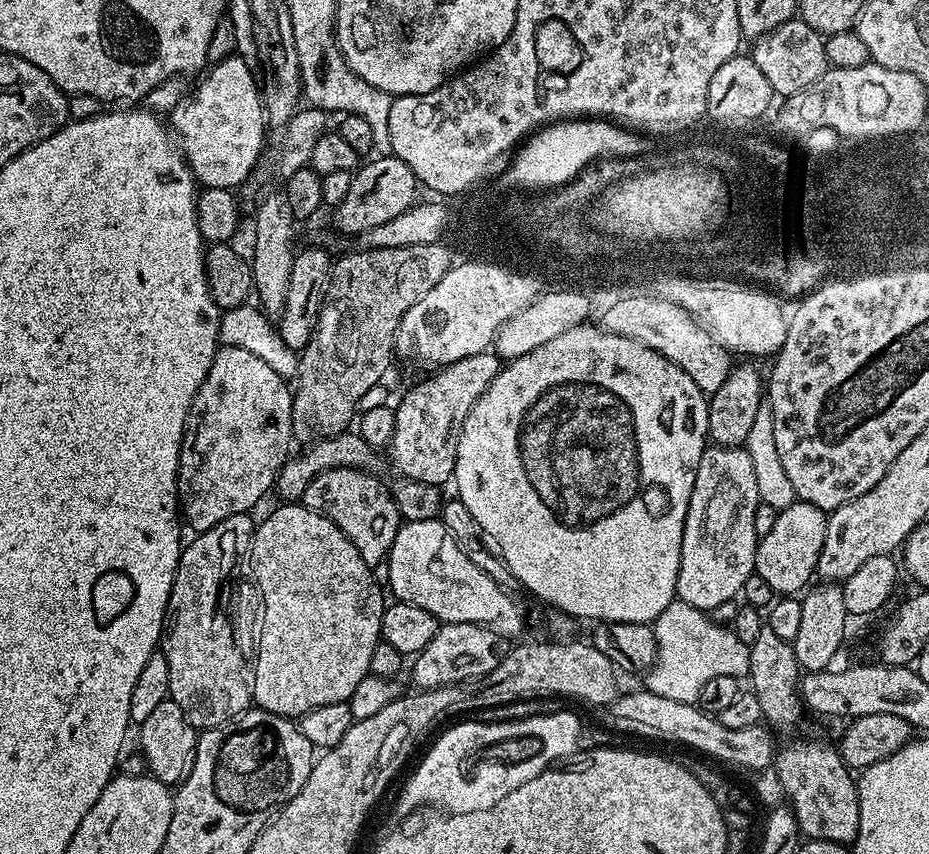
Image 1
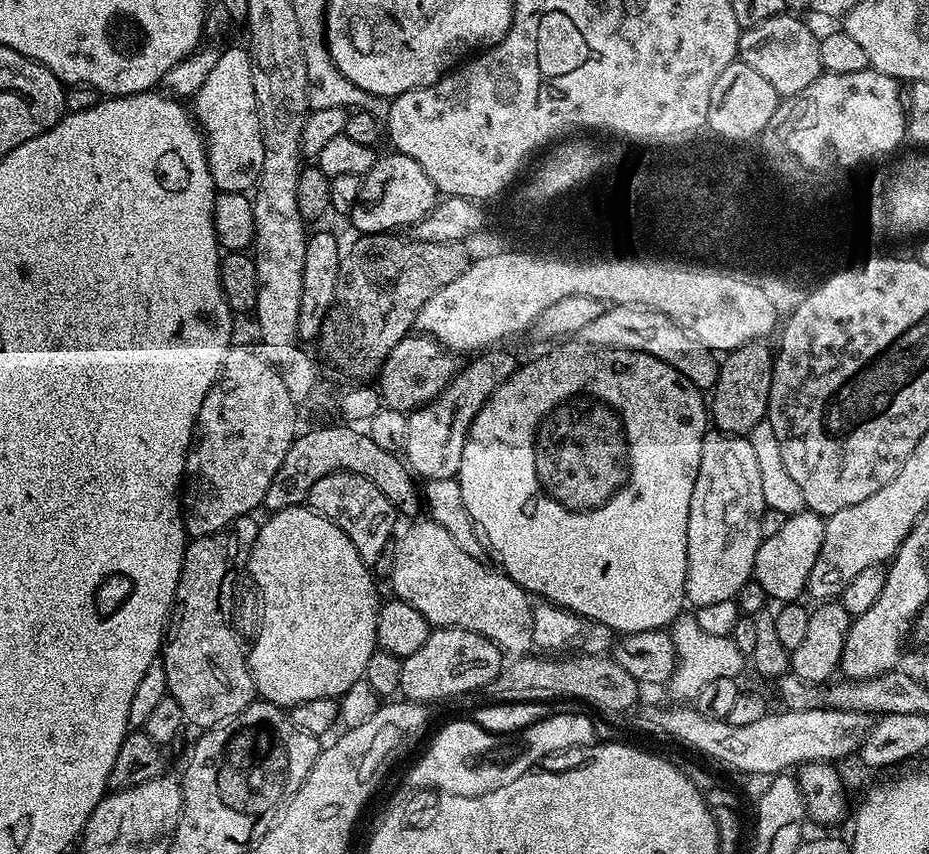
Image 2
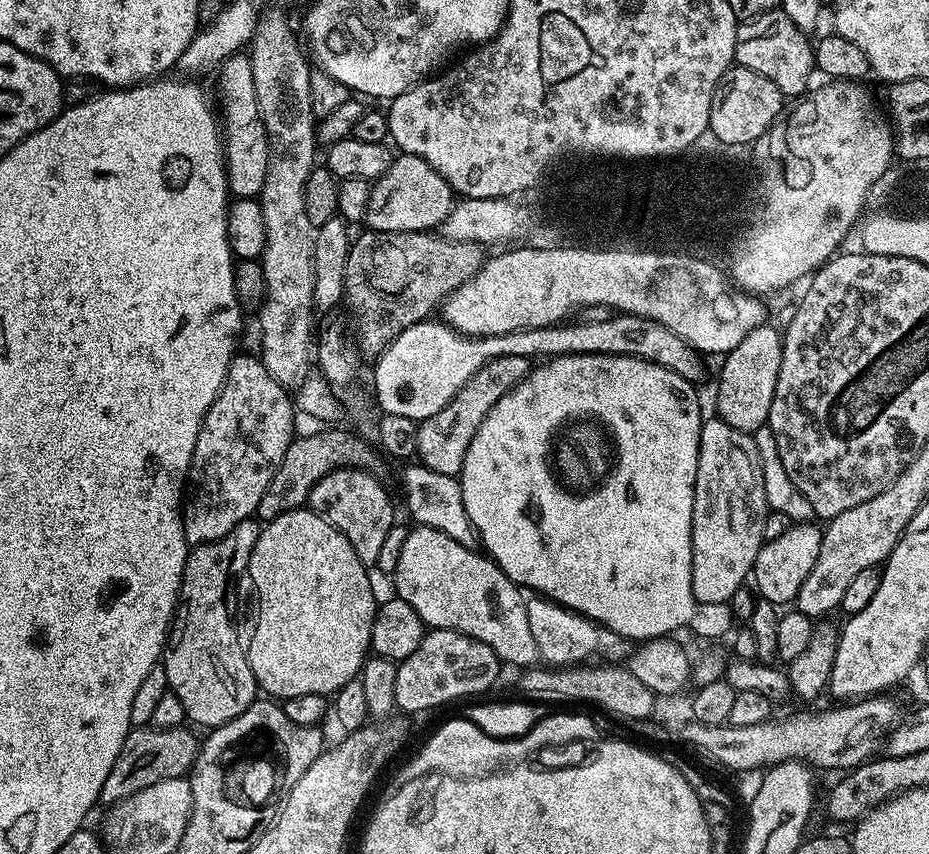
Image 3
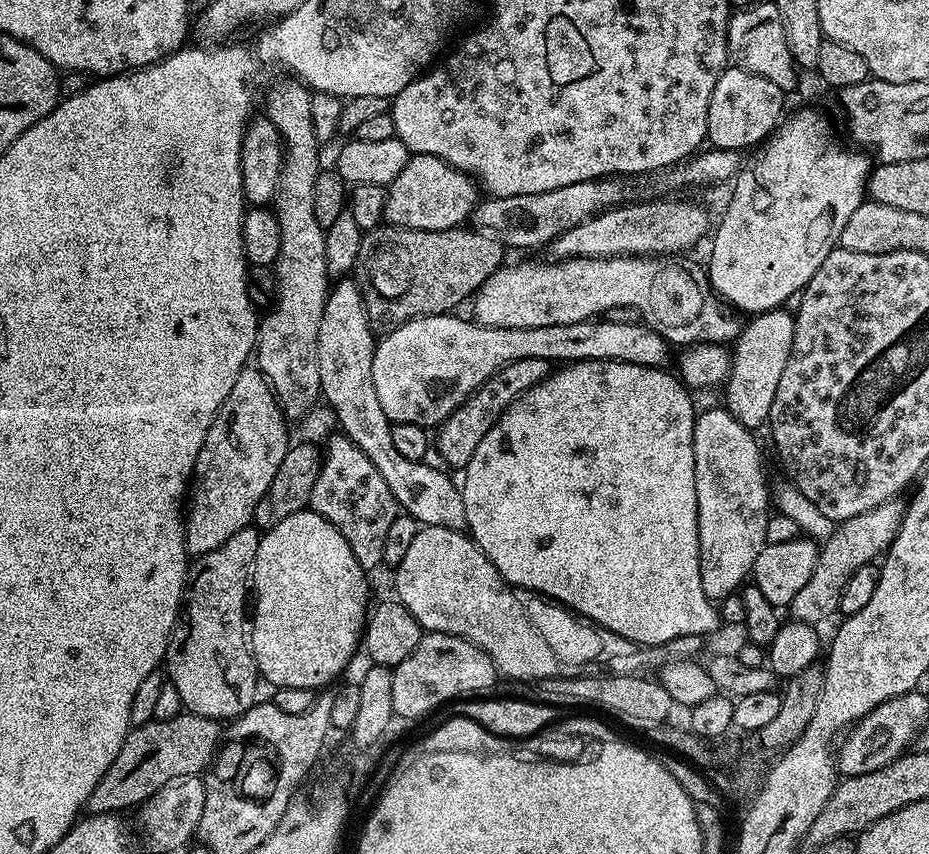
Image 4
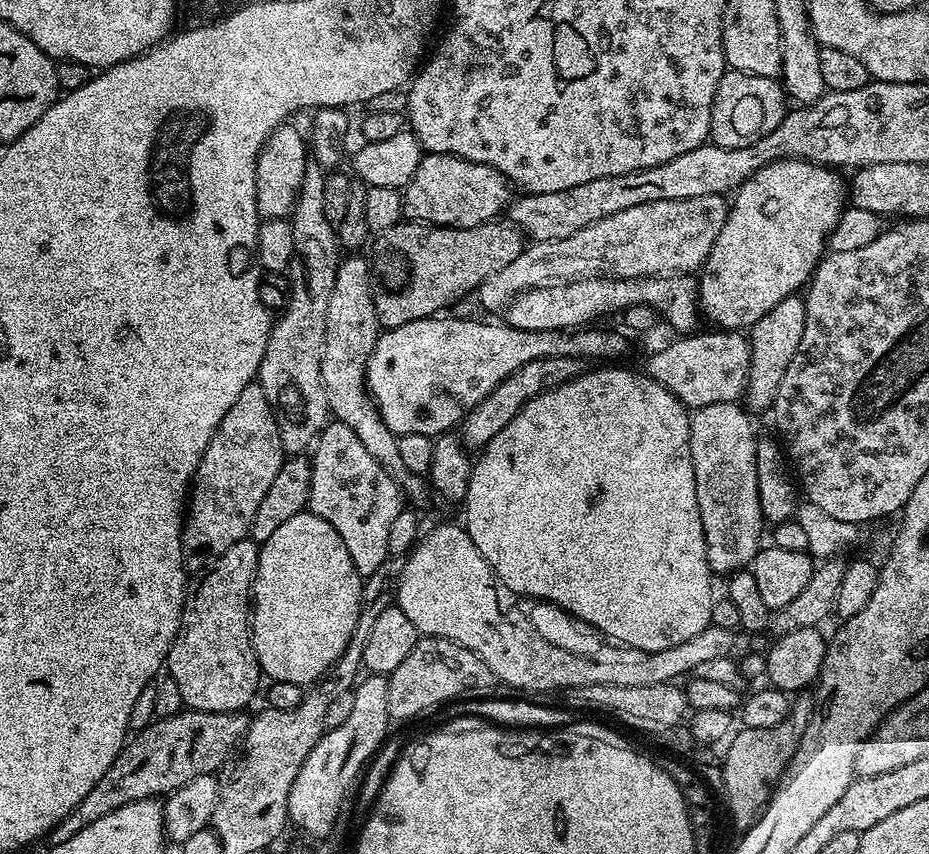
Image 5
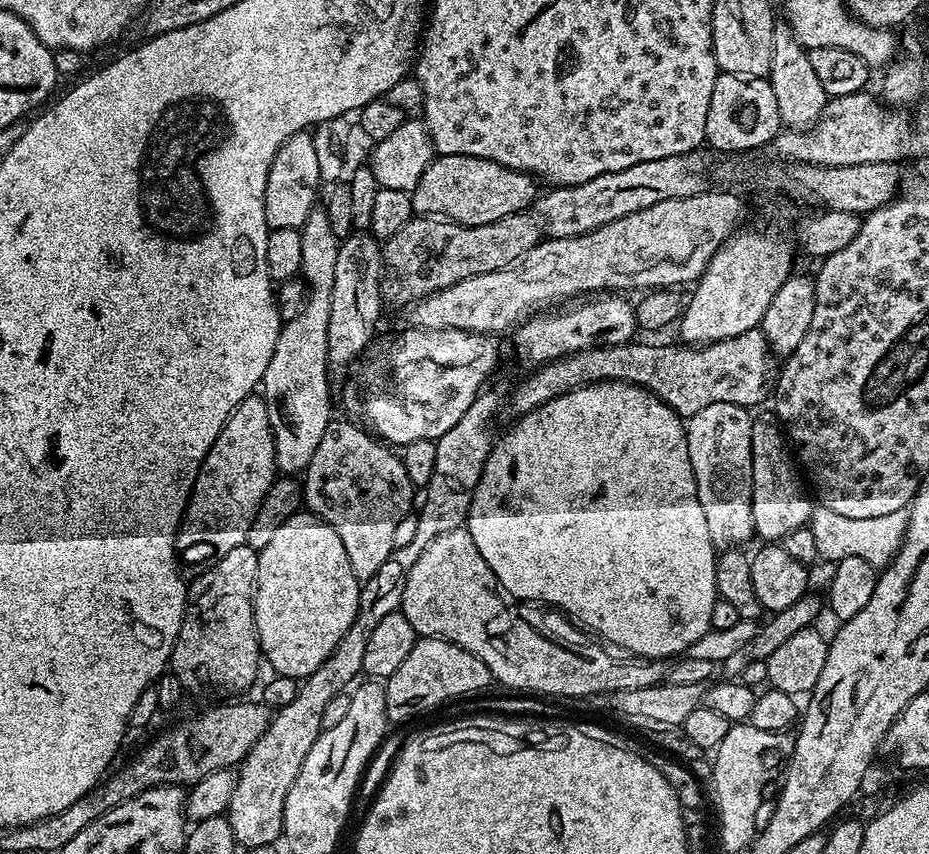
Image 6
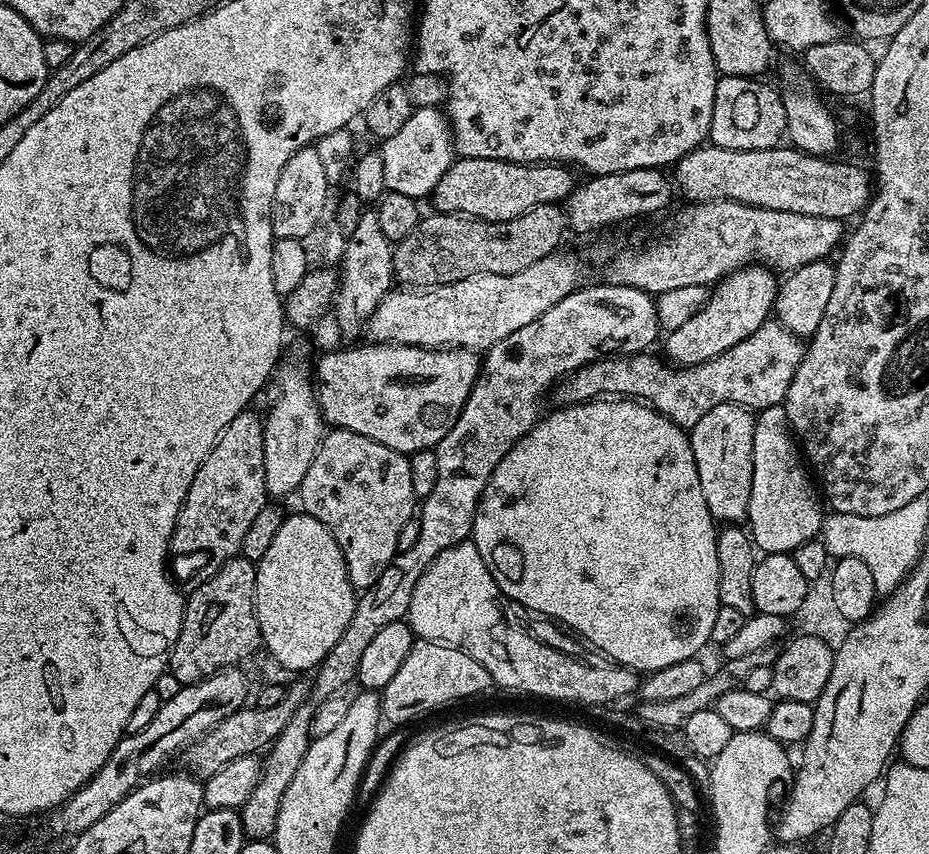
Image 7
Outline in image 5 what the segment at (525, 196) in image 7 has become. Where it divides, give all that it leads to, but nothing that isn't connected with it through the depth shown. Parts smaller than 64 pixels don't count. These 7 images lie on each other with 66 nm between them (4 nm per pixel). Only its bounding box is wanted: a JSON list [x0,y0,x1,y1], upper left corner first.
[402,152,514,228]

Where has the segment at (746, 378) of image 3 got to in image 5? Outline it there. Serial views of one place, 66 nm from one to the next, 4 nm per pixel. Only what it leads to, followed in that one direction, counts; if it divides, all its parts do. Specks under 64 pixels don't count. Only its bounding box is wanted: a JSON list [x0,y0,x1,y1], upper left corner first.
[746,294,806,409]

